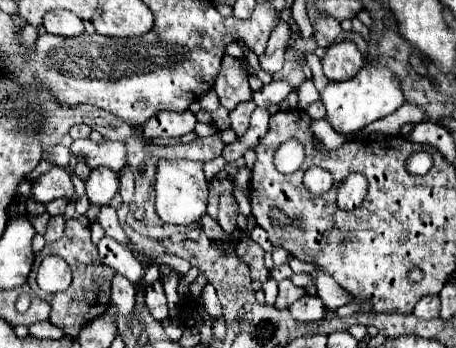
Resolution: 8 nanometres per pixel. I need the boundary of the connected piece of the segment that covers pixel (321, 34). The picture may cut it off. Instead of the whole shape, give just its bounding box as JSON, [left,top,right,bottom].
[313,17,341,45]

